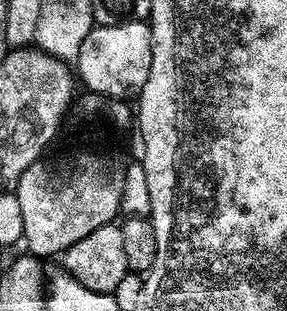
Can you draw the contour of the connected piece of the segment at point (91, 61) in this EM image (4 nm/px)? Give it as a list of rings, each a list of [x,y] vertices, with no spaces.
[[[144,21],[96,25],[81,44],[75,67],[90,93],[108,99],[126,99],[138,95],[152,65],[151,28]]]

